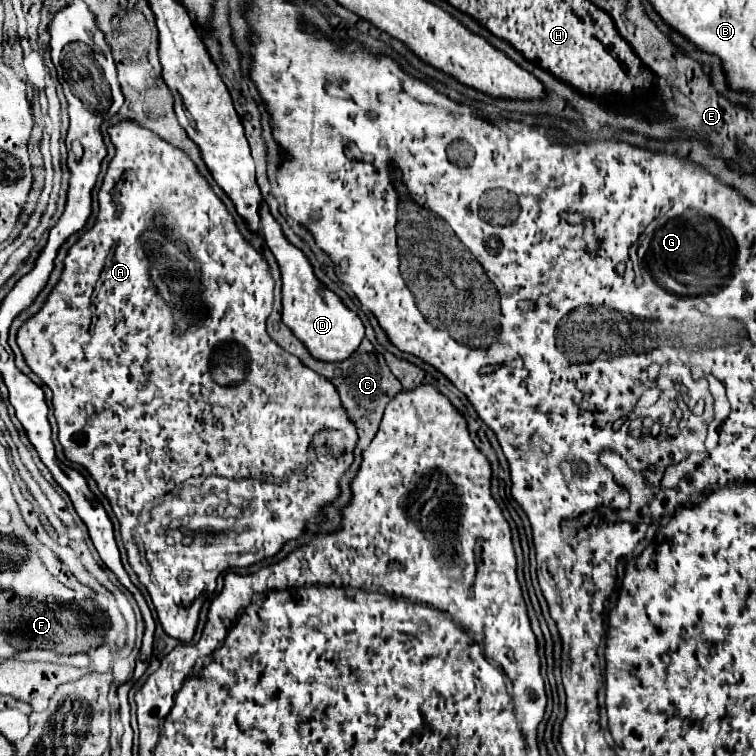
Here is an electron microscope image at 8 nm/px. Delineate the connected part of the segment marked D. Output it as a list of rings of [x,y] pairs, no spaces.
[[[262,202],[258,214],[260,214],[262,234],[266,238],[266,244],[276,256],[280,272],[282,272],[282,304],[284,304],[282,320],[284,324],[306,344],[306,348],[310,350],[310,354],[314,354],[314,358],[324,360],[324,362],[346,360],[346,356],[350,356],[364,338],[362,320],[358,318],[356,312],[346,308],[340,296],[324,288],[324,284],[314,276],[314,270],[306,254],[284,236],[280,224],[270,214],[270,208],[266,202]]]

